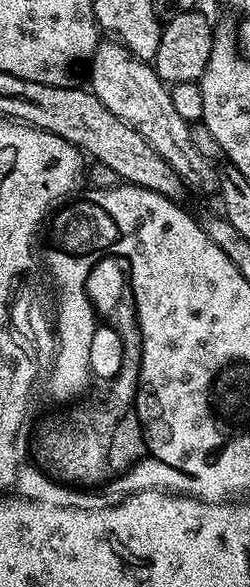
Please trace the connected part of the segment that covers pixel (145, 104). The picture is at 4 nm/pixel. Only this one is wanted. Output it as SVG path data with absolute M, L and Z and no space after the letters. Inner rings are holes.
M114 38L104 39L95 47L95 53L89 61L91 67L90 91L95 93L104 106L121 122L133 126L180 178L184 185L196 188L199 192L214 193L219 187L220 173L215 172L216 165L201 156L200 151L193 146L190 138L192 125L173 106L171 89L164 84L163 79L155 73L154 67L148 61L139 60L128 48Z

